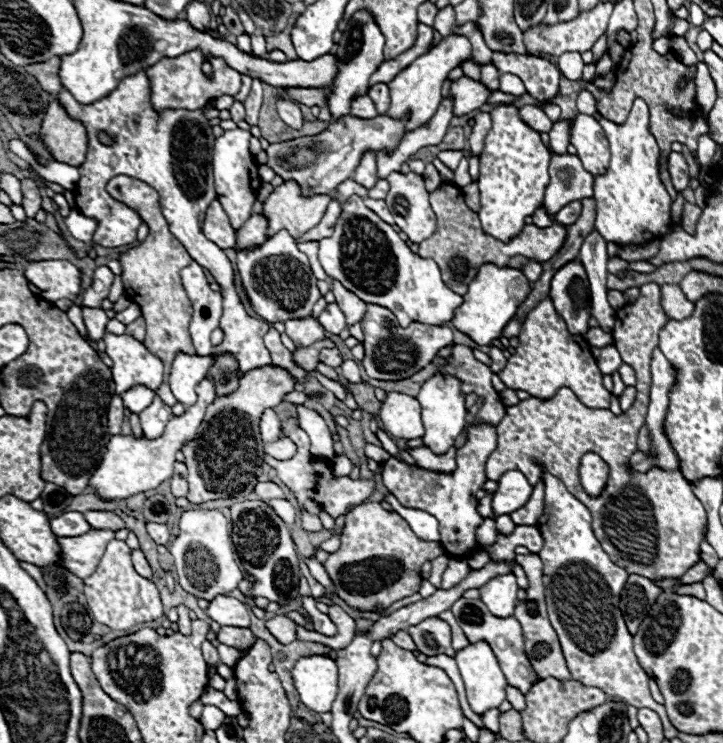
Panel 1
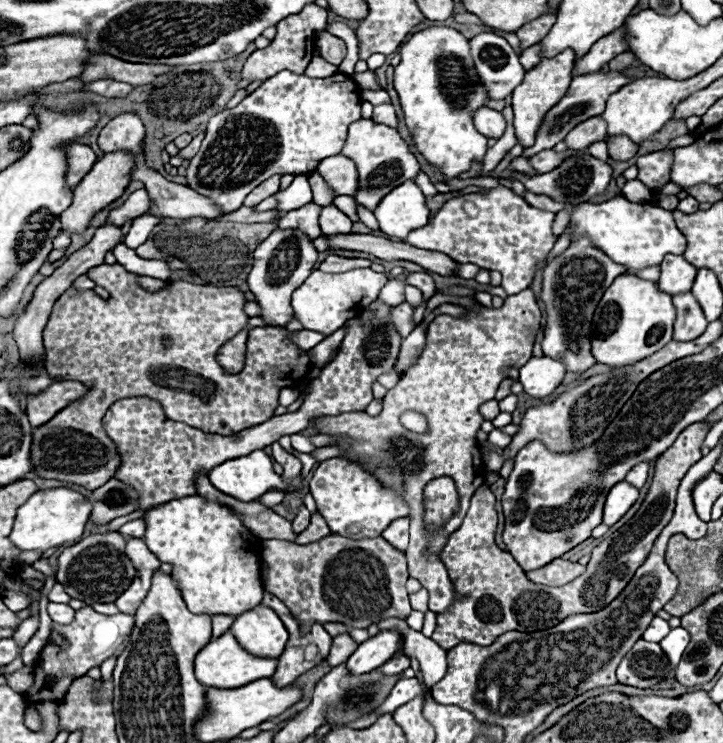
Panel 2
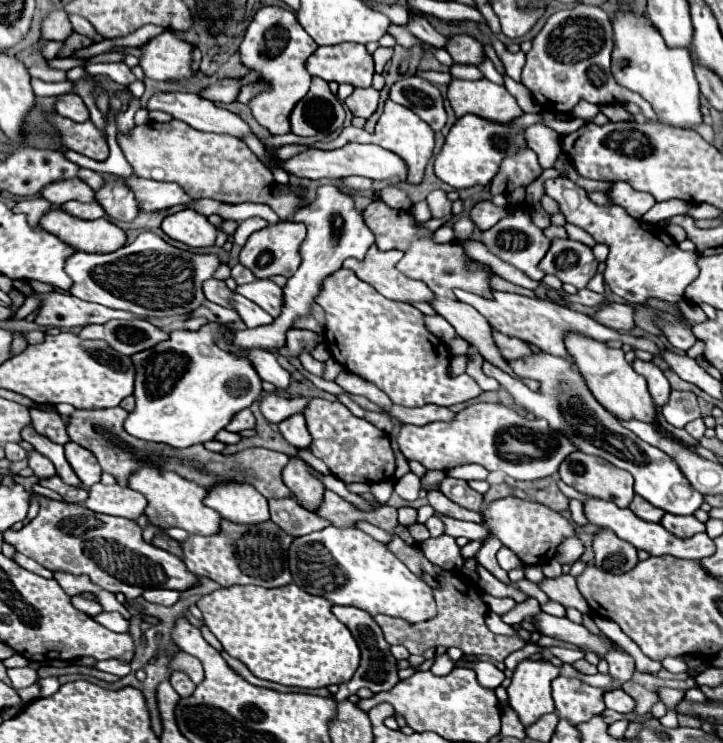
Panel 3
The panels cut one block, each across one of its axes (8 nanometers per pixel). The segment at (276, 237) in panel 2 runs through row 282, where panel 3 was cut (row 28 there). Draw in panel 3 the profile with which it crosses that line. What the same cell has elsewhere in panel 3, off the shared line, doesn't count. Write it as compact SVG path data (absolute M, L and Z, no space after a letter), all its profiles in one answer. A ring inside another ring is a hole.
M264 6L256 12L250 22L244 40L240 44L240 62L252 72L258 72L258 80L268 84L266 90L258 92L250 102L250 112L260 126L270 134L288 134L290 132L290 112L294 106L308 94L312 76L306 70L306 60L318 44L296 24L292 10L278 6Z

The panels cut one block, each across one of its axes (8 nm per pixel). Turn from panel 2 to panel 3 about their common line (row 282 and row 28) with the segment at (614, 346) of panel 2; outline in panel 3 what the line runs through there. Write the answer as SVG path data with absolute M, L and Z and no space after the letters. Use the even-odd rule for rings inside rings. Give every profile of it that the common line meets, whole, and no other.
M616 10L612 18L614 30L614 50L612 50L612 76L614 80L638 92L648 100L658 114L660 122L668 126L690 128L702 122L700 114L700 90L694 76L694 64L690 60L688 48L670 48L666 46L660 32L650 24L644 14L628 10Z

